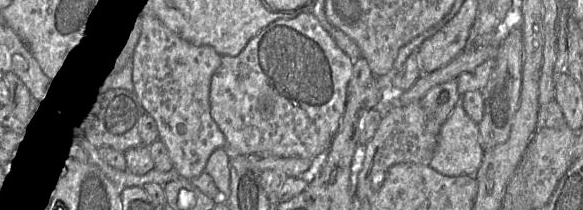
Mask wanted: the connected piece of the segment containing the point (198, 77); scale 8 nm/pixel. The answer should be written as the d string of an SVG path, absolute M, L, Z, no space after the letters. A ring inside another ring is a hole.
M144 30L142 31L142 38L140 40L139 54L130 72L130 97L133 101L137 101L144 111L154 119L159 132L159 141L165 145L169 157L173 163L173 169L177 171L180 177L189 180L190 182L204 173L207 161L214 151L225 150L225 139L211 116L209 99L212 76L221 65L222 62L220 56L210 47L197 47L179 38L169 40L164 32Z

